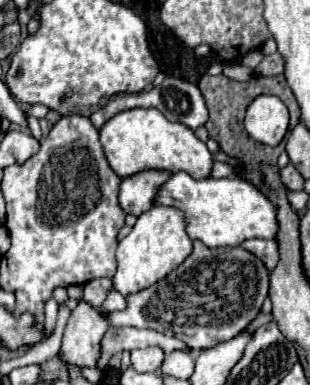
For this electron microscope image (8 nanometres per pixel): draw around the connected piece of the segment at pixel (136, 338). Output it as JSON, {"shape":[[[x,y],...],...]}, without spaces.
{"shape":[[[109,327],[107,333],[101,339],[101,345],[99,345],[97,369],[105,369],[109,365],[109,359],[117,351],[125,351],[125,349],[133,351],[133,349],[151,347],[151,345],[161,347],[165,353],[171,353],[175,349],[191,351],[183,341],[179,341],[175,337],[167,337],[167,335],[159,333],[159,331],[137,329],[137,327]]]}

